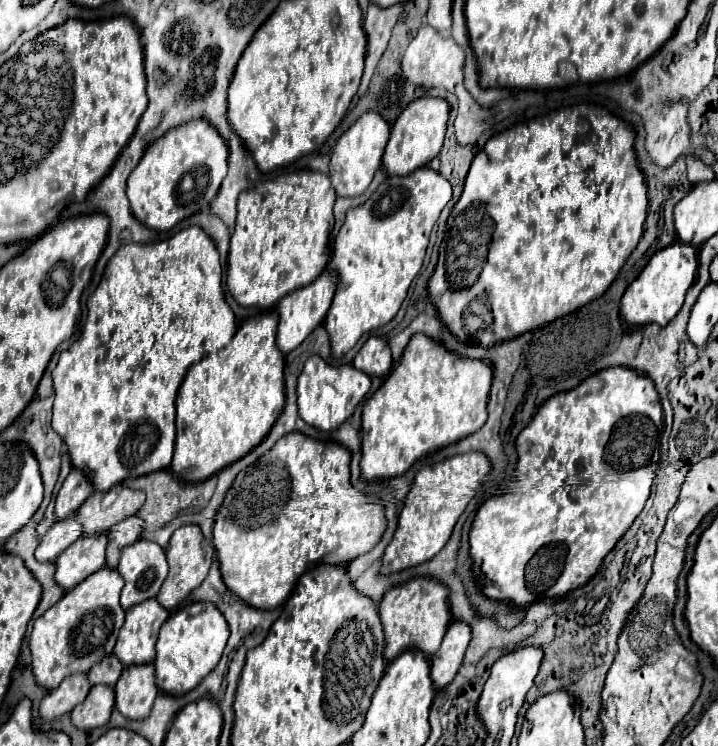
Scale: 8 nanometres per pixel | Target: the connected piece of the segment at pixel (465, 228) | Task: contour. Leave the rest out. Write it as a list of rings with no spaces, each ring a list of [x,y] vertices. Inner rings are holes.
[[[582,104],[578,108],[564,108],[562,112],[556,110],[546,116],[528,120],[524,124],[516,124],[516,126],[492,136],[486,142],[486,146],[476,154],[476,158],[470,166],[466,184],[464,184],[464,192],[448,216],[446,234],[440,244],[438,264],[428,280],[428,298],[436,306],[438,316],[446,324],[446,328],[464,344],[486,348],[486,346],[494,346],[494,344],[512,340],[542,324],[562,318],[562,316],[578,310],[582,304],[588,304],[590,300],[596,300],[598,296],[602,296],[608,290],[608,286],[614,282],[614,278],[618,276],[626,258],[636,248],[636,244],[642,236],[642,230],[644,230],[646,210],[648,210],[646,180],[638,168],[636,154],[634,154],[634,130],[626,122],[616,118],[614,114],[606,112],[600,106]],[[466,260],[470,264],[482,264],[478,280],[470,288],[464,288],[464,284],[462,284],[464,264],[468,264]]]

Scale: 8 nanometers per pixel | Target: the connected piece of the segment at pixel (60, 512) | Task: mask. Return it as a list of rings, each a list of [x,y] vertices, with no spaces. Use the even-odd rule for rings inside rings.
[[[72,470],[68,474],[68,478],[64,480],[60,492],[58,492],[58,498],[56,498],[56,518],[64,520],[70,514],[74,514],[84,504],[84,500],[90,494],[92,494],[90,480],[86,480],[86,476],[80,474],[78,470]]]

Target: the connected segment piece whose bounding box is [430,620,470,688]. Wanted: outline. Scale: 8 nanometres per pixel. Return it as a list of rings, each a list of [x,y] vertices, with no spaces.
[[[452,622],[440,650],[432,656],[432,682],[436,688],[444,688],[448,686],[456,672],[460,670],[464,652],[470,644],[470,626],[466,622]]]

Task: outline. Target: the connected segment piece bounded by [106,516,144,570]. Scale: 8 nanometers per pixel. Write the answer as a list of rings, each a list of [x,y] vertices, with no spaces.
[[[130,516],[110,528],[108,548],[106,548],[106,566],[110,570],[116,568],[118,560],[120,560],[120,550],[128,544],[134,544],[140,538],[142,530],[144,530],[144,524],[142,524],[142,518],[138,518],[138,516]]]

